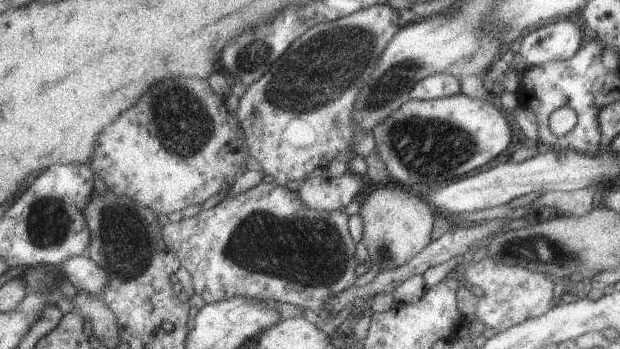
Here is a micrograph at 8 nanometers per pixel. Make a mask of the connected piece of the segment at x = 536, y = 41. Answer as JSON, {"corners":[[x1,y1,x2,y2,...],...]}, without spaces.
{"corners":[[560,19,530,31,519,44,519,53,527,66,572,57,587,36,569,20]]}

